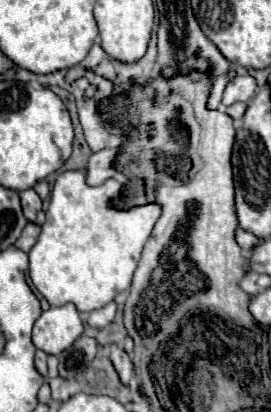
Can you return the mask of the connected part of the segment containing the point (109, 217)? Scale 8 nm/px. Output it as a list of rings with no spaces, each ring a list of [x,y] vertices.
[[[85,170],[59,174],[49,198],[47,222],[29,252],[29,276],[51,306],[73,302],[79,312],[93,312],[131,286],[143,246],[161,216],[161,206],[149,202],[121,210],[115,202],[123,190],[125,184],[115,178],[95,188],[89,186]]]

